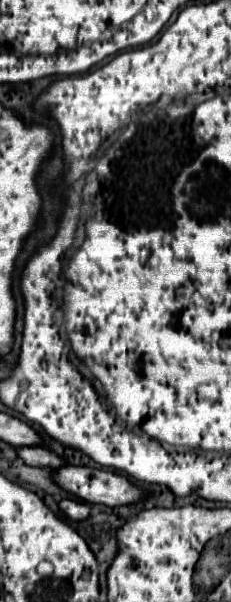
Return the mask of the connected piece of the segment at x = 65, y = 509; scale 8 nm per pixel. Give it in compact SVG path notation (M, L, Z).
M62 499L62 501L58 503L58 509L60 509L68 519L72 519L72 521L82 521L82 519L86 519L88 513L90 513L88 505L82 503L82 501L76 501L76 499Z

